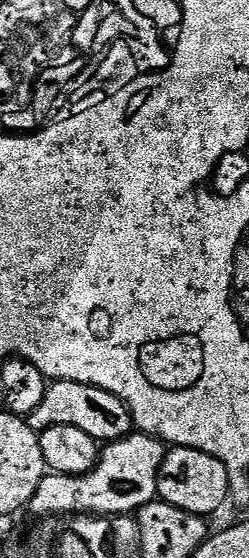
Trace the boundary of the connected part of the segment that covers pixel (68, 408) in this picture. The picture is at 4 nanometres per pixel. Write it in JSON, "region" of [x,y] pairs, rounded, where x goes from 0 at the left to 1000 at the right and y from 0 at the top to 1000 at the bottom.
{"region":[[[209,681],[189,686],[169,720],[104,751],[133,771],[193,771],[205,763],[277,763],[345,774],[390,796],[466,792],[482,785],[534,776],[530,740],[506,731],[474,710],[426,703],[410,695],[378,695],[309,685],[245,685]]]}

